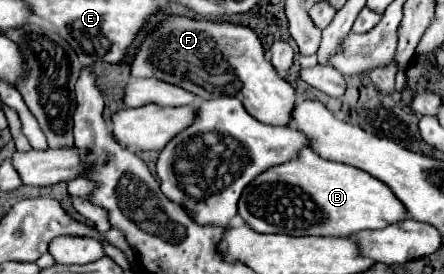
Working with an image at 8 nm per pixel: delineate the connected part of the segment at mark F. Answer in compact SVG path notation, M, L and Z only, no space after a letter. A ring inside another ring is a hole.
M168 16L158 26L156 32L148 34L148 38L142 42L132 62L132 78L152 78L152 76L158 80L166 80L170 84L178 84L200 98L212 98L214 94L236 96L250 116L272 126L288 126L292 110L296 106L296 90L292 88L290 82L280 78L274 66L264 58L264 48L258 36L246 26L236 26L228 22L208 22L208 20Z

